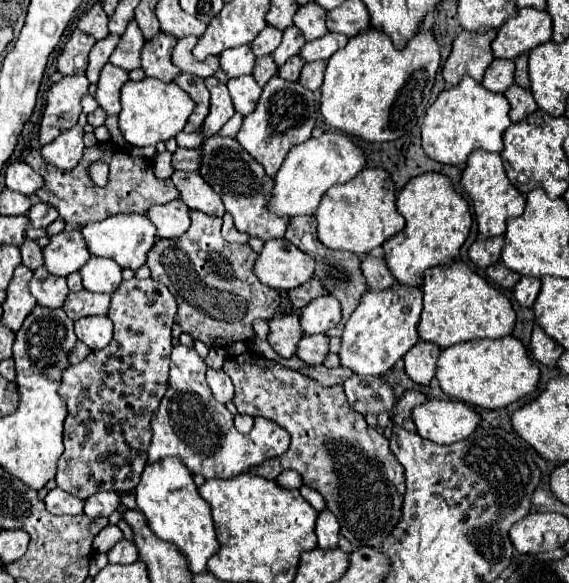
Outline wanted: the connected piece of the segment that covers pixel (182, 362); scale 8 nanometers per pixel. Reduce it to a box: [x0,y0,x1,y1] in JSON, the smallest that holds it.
[148,345,290,479]

